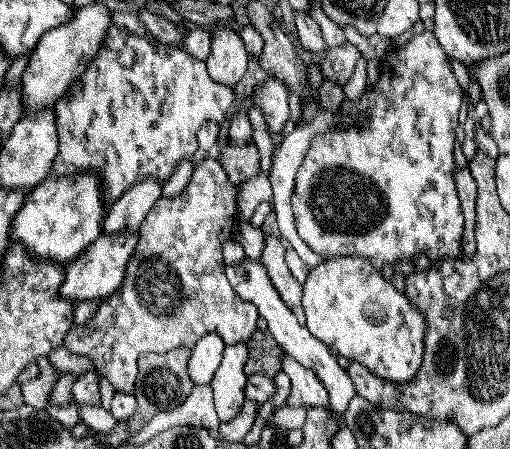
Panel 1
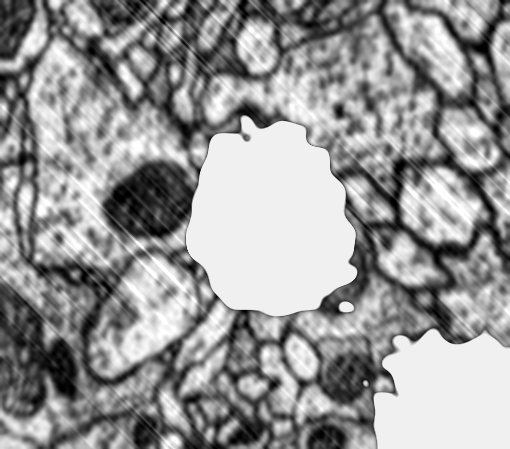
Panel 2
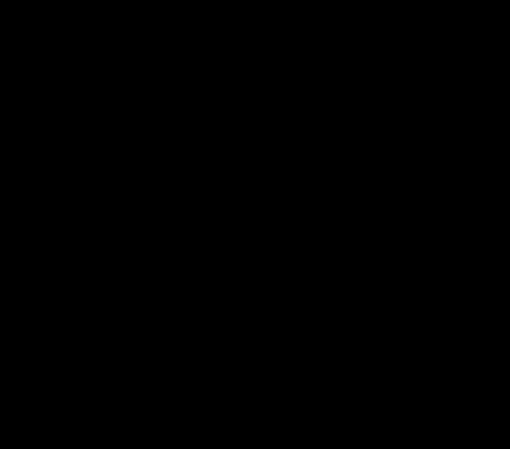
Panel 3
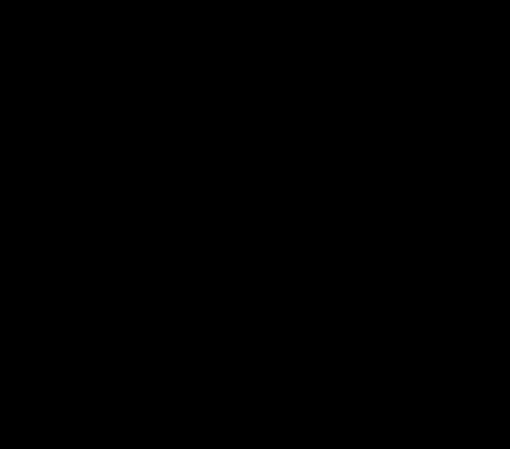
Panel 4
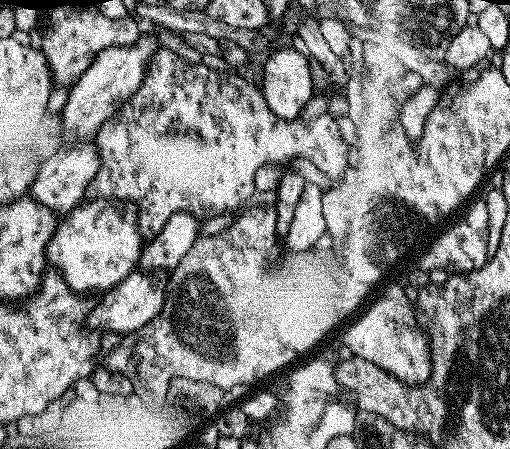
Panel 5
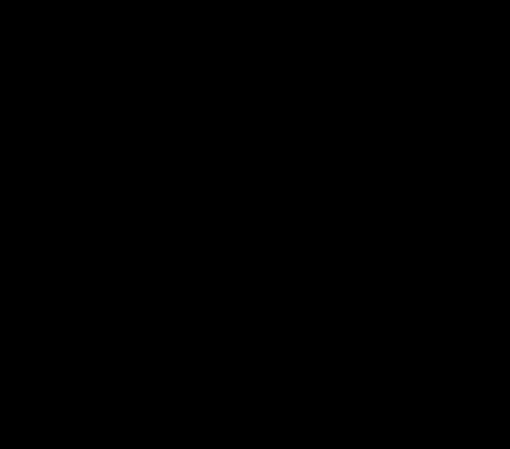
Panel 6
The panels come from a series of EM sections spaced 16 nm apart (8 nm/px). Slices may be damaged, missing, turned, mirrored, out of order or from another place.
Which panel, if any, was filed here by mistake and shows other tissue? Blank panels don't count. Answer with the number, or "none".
none

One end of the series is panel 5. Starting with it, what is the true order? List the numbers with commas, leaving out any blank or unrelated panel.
5, 2, 1

